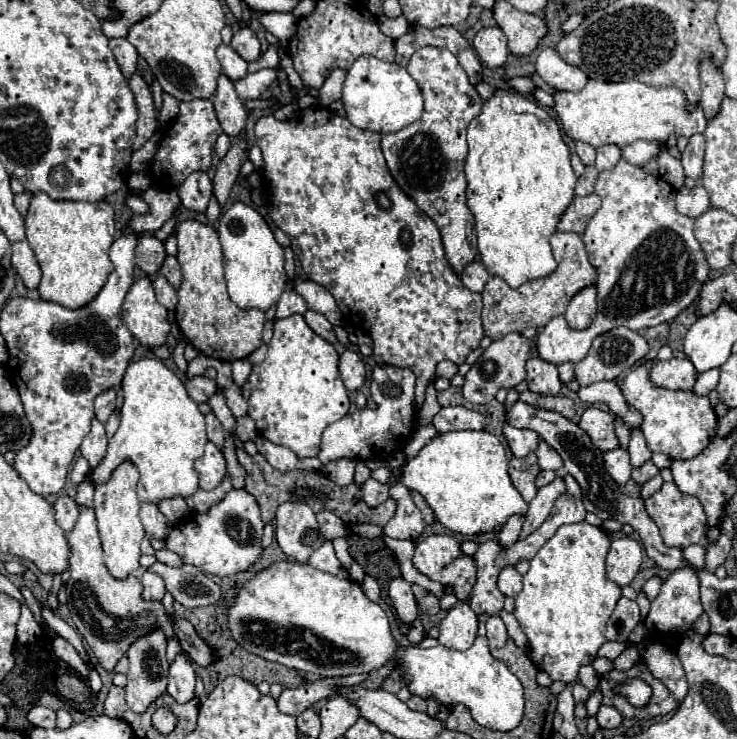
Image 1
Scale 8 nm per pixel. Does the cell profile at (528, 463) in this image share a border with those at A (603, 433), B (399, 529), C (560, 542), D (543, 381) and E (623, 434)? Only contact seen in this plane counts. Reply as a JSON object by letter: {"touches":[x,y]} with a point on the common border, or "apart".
{"A":"apart","B":"apart","C":"apart","D":"apart","E":"apart"}

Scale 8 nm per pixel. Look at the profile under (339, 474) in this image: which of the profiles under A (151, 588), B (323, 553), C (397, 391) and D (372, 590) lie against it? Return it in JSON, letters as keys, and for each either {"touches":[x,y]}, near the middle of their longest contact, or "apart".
{"A":"apart","B":"apart","C":{"touches":[340,458]},"D":"apart"}

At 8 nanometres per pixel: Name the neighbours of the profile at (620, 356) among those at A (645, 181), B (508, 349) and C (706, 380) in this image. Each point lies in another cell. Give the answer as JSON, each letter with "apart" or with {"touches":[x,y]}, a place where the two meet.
{"A":{"touches":[605,332]},"B":"apart","C":"apart"}

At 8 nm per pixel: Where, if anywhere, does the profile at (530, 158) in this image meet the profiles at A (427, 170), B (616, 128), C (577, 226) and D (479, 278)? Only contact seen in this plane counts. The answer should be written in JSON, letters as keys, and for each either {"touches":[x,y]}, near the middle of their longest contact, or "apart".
{"A":{"touches":[466,180]},"B":{"touches":[558,123]},"C":{"touches":[564,212]},"D":{"touches":[485,268]}}

